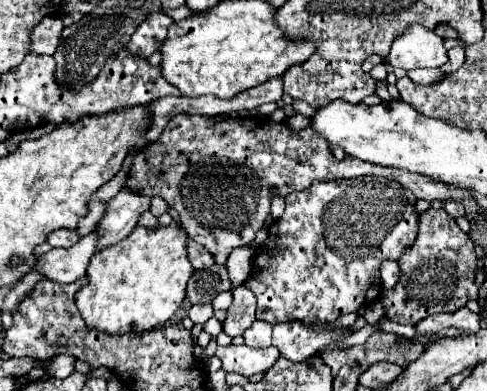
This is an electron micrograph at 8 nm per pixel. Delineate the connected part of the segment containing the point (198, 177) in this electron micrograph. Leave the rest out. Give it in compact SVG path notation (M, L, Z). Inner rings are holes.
M186 115L170 119L162 137L132 159L126 189L146 197L162 197L180 215L188 235L212 253L218 265L224 265L230 251L254 241L266 215L270 213L272 189L282 197L292 191L308 189L312 181L340 181L362 175L388 177L410 189L418 199L446 201L450 187L430 181L406 169L370 165L346 155L338 161L326 141L312 129L292 133L288 123L274 123L268 117L240 117L212 123L204 115Z

